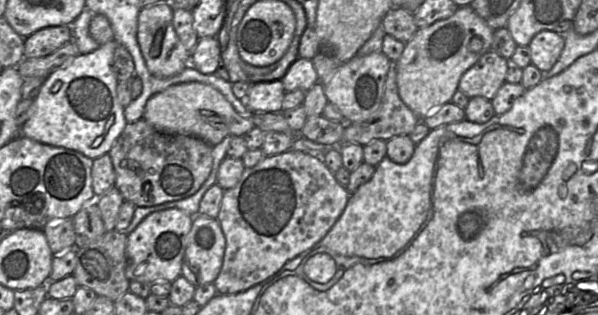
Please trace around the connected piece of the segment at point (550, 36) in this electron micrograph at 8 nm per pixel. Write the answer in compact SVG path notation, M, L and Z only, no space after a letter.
M550 30L537 33L528 45L531 64L542 73L547 73L557 62L564 46L564 35Z

